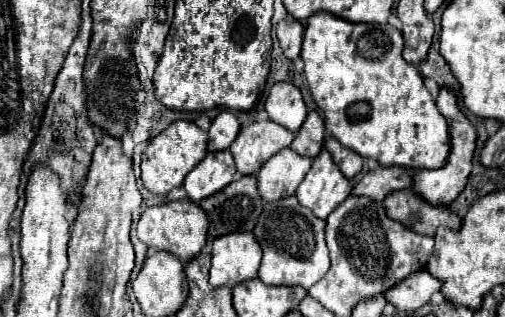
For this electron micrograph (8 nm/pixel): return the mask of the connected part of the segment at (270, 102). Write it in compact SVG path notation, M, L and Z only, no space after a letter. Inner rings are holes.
M288 81L272 85L270 95L266 99L266 111L274 123L286 127L292 133L296 133L306 119L306 105L302 93L296 85Z

